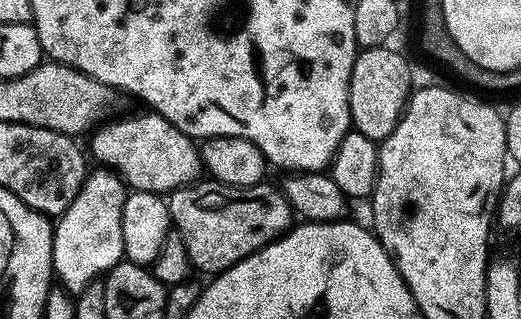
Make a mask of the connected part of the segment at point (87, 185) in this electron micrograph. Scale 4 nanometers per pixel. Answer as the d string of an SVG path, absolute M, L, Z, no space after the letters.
M96 169L87 176L72 204L65 209L54 223L52 234L52 269L59 286L63 287L69 295L76 297L87 287L108 274L113 267L119 265L124 259L124 241L122 239L122 209L128 199L129 192L126 184L117 172L111 169Z

